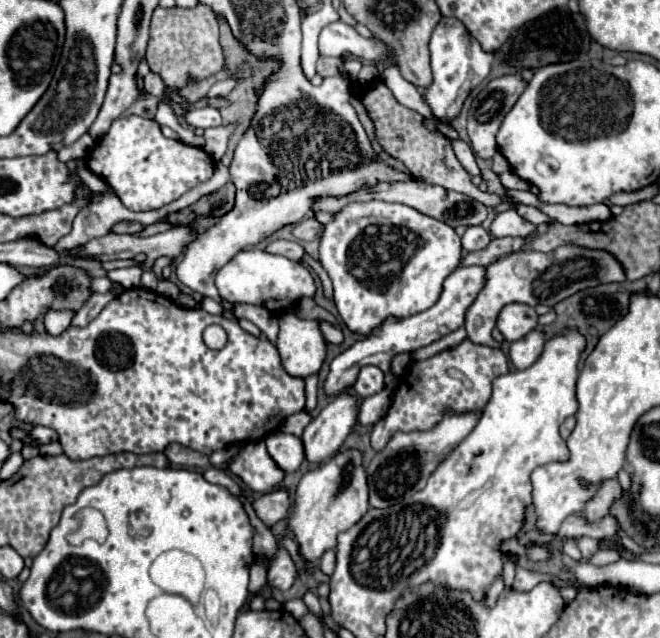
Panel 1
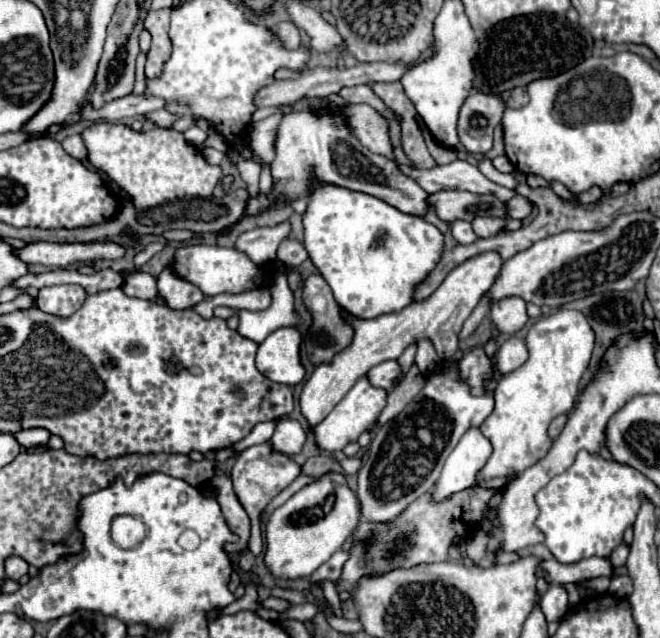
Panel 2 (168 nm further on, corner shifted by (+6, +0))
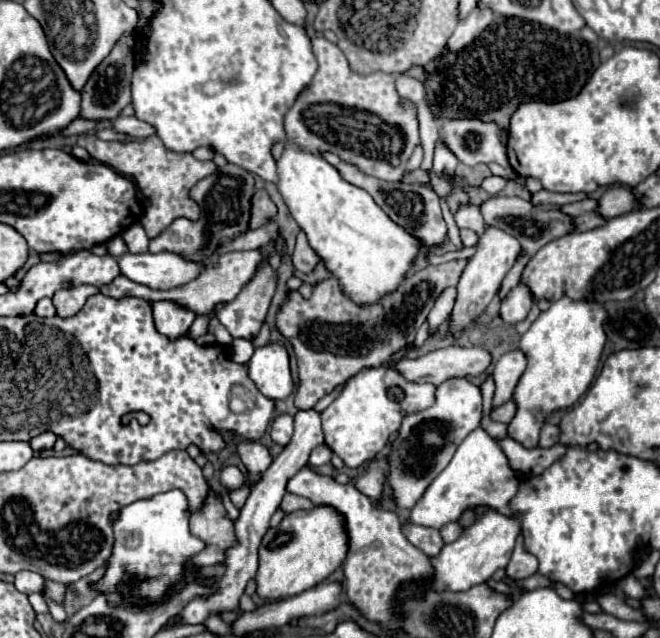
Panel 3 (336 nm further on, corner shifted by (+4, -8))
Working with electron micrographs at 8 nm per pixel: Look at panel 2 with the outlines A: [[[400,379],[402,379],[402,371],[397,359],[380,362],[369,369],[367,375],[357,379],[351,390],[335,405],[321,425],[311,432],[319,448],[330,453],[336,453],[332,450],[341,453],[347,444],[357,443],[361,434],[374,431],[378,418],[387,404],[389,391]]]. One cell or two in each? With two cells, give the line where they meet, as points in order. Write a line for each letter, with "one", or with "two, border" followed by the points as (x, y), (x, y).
A: two, border (367, 374), (367, 378), (374, 385), (384, 387), (388, 391)

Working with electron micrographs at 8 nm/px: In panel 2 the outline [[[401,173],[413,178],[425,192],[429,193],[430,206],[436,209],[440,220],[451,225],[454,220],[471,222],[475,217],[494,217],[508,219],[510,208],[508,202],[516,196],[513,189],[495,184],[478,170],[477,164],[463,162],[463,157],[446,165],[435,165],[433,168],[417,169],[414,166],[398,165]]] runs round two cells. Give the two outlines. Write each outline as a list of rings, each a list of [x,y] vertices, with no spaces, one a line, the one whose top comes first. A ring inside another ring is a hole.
[[[463,157],[446,165],[435,165],[433,168],[417,169],[414,166],[398,165],[401,173],[413,178],[425,192],[431,194],[440,193],[443,190],[462,190],[474,192],[474,194],[496,195],[497,199],[508,204],[509,200],[516,196],[513,189],[495,184],[486,178],[478,170],[477,164],[463,162]]]
[[[443,190],[431,194],[428,199],[430,206],[436,209],[440,220],[451,225],[454,220],[471,222],[475,217],[494,217],[508,219],[510,208],[496,195],[474,194],[474,192]]]

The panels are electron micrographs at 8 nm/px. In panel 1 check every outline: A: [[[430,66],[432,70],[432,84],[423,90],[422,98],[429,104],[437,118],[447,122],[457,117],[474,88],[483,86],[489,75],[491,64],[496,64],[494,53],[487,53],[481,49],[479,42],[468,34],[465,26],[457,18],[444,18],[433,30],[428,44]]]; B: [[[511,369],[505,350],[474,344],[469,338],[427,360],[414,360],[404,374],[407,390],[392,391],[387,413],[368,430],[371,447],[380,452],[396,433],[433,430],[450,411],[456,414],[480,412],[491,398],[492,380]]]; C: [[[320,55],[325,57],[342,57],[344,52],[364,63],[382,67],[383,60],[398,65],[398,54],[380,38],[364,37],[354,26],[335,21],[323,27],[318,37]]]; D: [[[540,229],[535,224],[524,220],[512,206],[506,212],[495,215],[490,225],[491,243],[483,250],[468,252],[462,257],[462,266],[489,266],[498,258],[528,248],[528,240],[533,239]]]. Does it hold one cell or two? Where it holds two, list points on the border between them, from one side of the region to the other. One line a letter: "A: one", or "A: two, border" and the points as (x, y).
A: one
B: one
C: one
D: two, border (492, 237), (511, 235), (523, 237), (527, 240)

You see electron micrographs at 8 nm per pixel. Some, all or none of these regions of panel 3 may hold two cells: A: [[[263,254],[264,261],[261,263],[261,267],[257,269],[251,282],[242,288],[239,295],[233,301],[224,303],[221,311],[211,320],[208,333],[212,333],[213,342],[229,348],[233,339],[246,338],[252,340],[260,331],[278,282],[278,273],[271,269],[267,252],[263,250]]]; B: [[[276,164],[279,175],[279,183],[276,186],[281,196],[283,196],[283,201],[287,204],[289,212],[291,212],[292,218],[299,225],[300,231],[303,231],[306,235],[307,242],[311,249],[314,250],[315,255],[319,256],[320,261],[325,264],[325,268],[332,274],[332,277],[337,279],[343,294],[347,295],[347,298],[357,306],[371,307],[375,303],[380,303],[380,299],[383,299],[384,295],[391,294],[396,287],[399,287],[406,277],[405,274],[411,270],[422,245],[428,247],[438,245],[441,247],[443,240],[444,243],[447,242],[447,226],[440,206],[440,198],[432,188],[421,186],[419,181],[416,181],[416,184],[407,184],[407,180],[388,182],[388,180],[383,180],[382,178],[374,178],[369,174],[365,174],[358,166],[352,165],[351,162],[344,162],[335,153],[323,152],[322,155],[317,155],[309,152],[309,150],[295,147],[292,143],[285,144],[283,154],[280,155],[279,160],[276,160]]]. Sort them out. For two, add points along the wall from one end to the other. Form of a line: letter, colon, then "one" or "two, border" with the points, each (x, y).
A: two, border (216, 317), (225, 328), (234, 338)
B: two, border (321, 157), (344, 179), (364, 189), (394, 221), (412, 233), (422, 244)

